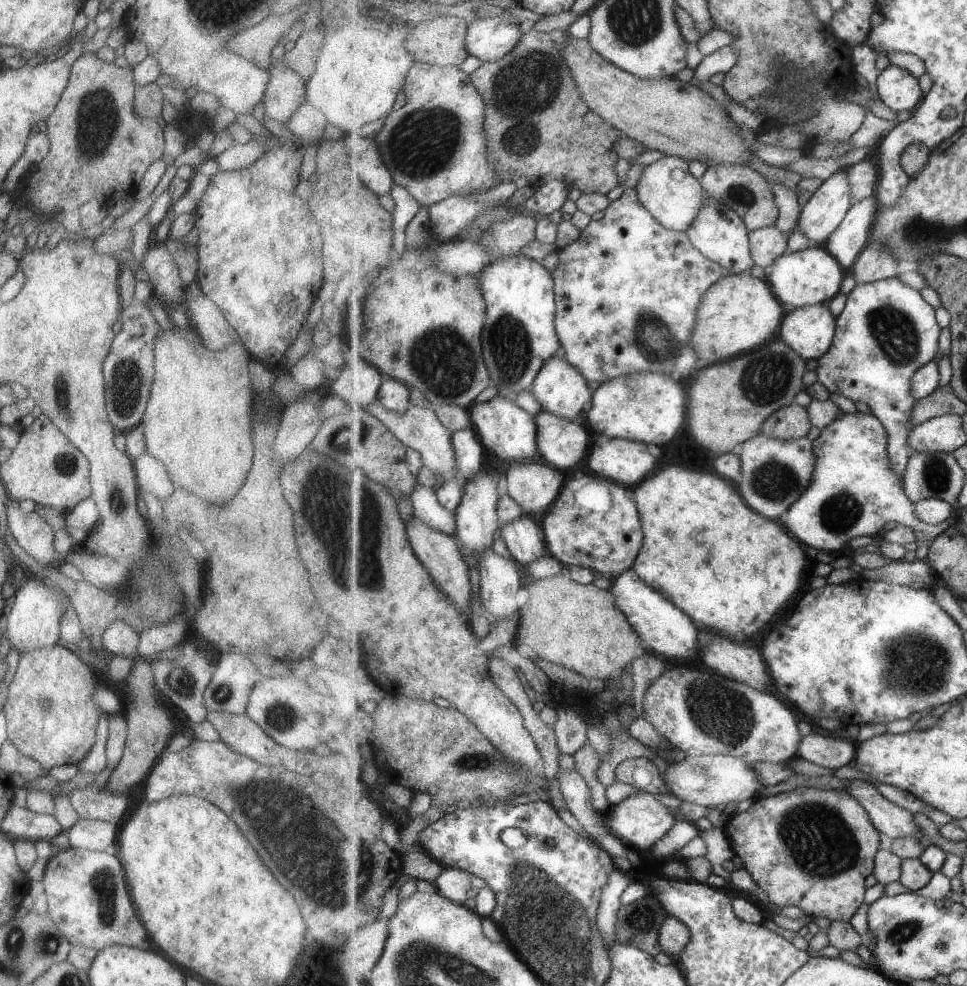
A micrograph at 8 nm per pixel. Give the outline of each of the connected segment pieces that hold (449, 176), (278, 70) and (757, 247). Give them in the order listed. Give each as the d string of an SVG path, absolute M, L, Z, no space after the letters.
M417 62L407 78L407 104L391 111L373 133L396 184L428 207L449 196L481 194L501 183L487 160L485 100L472 77L458 67Z
M283 44L275 45L270 51L267 68L269 82L262 96L264 112L271 120L285 125L297 107L305 102L306 82L291 68L283 66Z
M765 226L750 231L750 244L755 265L769 268L779 256L785 254L789 239L777 226Z

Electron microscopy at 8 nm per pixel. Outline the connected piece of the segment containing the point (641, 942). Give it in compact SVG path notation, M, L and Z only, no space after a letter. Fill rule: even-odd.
M653 894L639 897L631 904L623 904L616 914L616 940L655 956L663 951L660 932L668 915L665 906Z

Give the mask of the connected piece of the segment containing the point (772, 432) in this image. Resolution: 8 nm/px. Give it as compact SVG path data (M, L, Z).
M793 403L777 410L772 414L762 427L762 433L767 438L777 440L799 440L809 434L813 428L808 407Z

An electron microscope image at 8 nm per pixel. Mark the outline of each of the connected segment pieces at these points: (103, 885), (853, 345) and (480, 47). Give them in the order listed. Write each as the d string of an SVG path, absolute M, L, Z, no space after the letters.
M70 846L48 858L41 880L47 915L72 947L81 946L96 952L111 945L152 950L145 928L133 914L124 876L117 856L103 851Z
M898 277L859 284L851 291L850 296L837 294L828 306L833 317L837 316L837 330L829 352L817 360L818 382L822 383L830 393L841 394L841 398L847 397L853 402L865 402L869 406L871 413L888 429L891 468L897 476L904 478L909 460L913 456L913 450L907 442L911 432L915 430L915 424L911 424L911 412L919 402L911 394L911 378L921 366L935 359L939 352L939 339L943 328L937 320L937 310L921 296L919 290L911 288Z
M498 16L472 21L467 33L469 53L481 62L505 58L517 46L523 34L513 16Z

